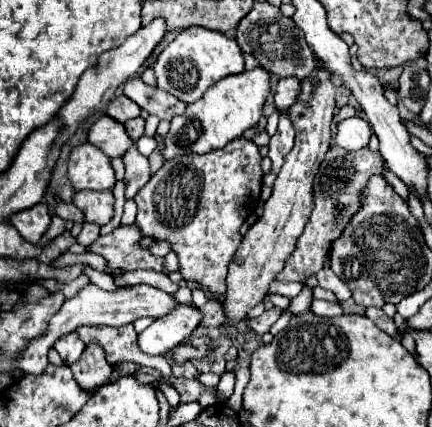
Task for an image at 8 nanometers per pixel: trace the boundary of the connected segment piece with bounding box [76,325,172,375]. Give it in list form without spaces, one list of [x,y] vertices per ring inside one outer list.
[[[126,325],[126,327],[80,327],[80,329],[76,329],[76,333],[80,335],[80,339],[84,343],[98,341],[104,347],[106,359],[110,365],[130,361],[130,363],[154,367],[154,369],[162,371],[164,375],[172,375],[170,361],[165,356],[150,356],[140,351],[140,347],[136,343],[138,335],[132,325]]]

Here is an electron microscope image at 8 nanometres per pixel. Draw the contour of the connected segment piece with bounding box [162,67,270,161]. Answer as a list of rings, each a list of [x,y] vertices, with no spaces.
[[[258,67],[252,71],[240,73],[240,77],[236,75],[224,77],[216,85],[212,85],[200,101],[186,107],[184,115],[176,115],[170,119],[170,131],[162,137],[164,161],[170,161],[180,155],[208,153],[214,149],[222,149],[232,139],[240,137],[246,129],[254,127],[258,119],[262,117],[262,105],[270,93],[268,79],[270,79],[270,73]]]

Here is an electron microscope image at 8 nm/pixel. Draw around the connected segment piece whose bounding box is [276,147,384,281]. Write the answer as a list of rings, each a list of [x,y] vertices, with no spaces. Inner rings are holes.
[[[330,147],[318,175],[314,179],[314,211],[310,215],[310,221],[304,227],[304,233],[298,237],[296,247],[292,255],[286,259],[284,269],[278,273],[276,279],[280,281],[304,281],[310,275],[316,275],[332,249],[334,239],[340,237],[344,227],[350,223],[352,215],[362,205],[362,193],[368,185],[368,179],[372,175],[384,175],[384,159],[378,151],[370,151],[370,147],[364,147],[360,151],[346,151],[340,147]]]

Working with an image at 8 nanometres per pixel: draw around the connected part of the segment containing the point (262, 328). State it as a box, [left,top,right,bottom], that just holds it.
[248,307,282,335]

